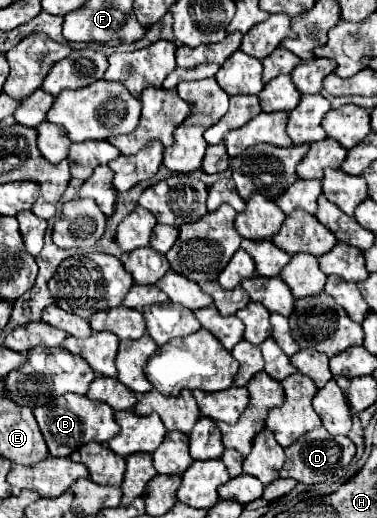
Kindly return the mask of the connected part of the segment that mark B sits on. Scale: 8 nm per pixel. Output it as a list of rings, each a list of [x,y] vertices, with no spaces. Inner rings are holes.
[[[65,393],[47,405],[37,405],[33,413],[45,437],[51,457],[69,457],[75,449],[79,449],[85,443],[91,443],[91,441],[107,443],[119,433],[119,425],[113,419],[113,409],[107,403],[91,401],[85,395]]]

